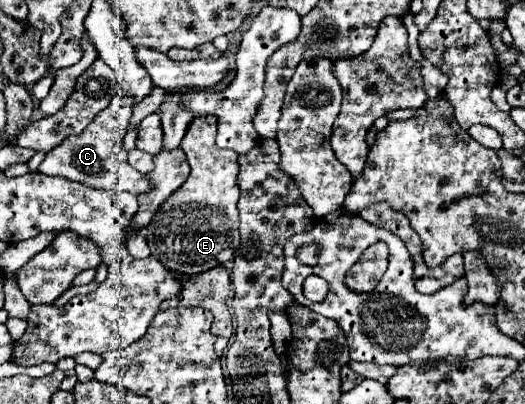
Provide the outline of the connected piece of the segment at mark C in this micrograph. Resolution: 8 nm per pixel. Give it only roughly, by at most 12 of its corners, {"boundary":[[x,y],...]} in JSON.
{"boundary":[[116,95],[38,171],[132,195],[146,177],[120,157],[132,97]]}

